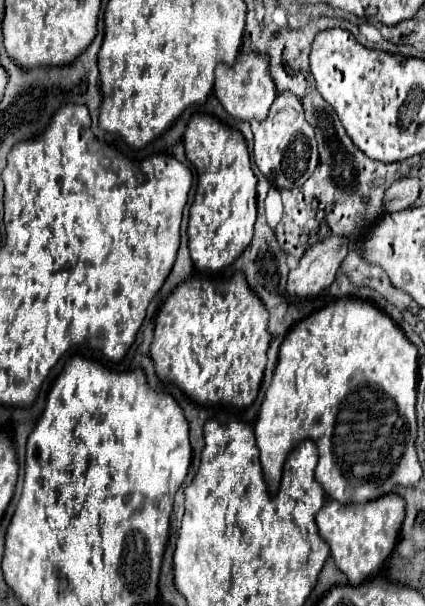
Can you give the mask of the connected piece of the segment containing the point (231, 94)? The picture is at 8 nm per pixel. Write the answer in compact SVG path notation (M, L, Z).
M240 53L240 57L236 59L236 63L232 67L228 65L218 65L216 69L216 85L214 85L214 93L220 99L222 107L240 121L264 121L268 117L270 105L276 99L276 87L274 81L268 73L268 65L266 65L266 57L260 53Z

